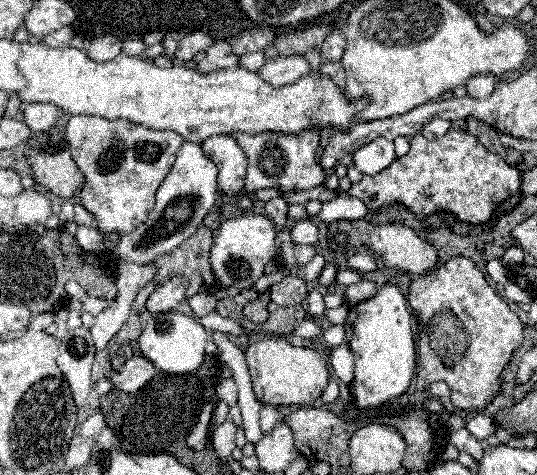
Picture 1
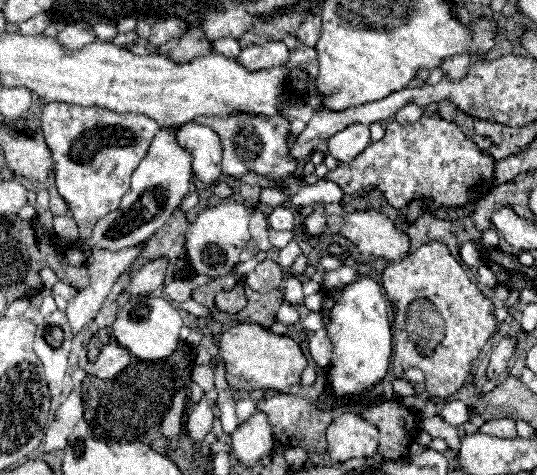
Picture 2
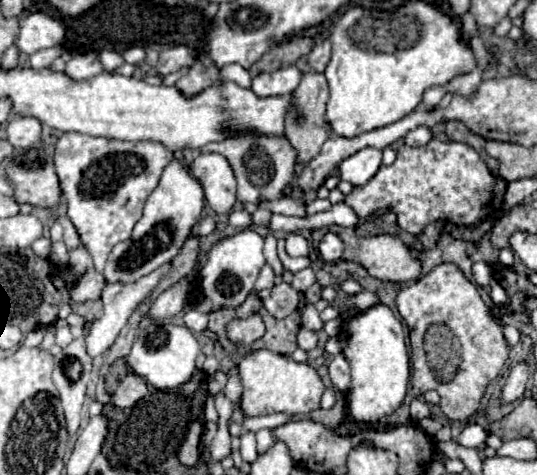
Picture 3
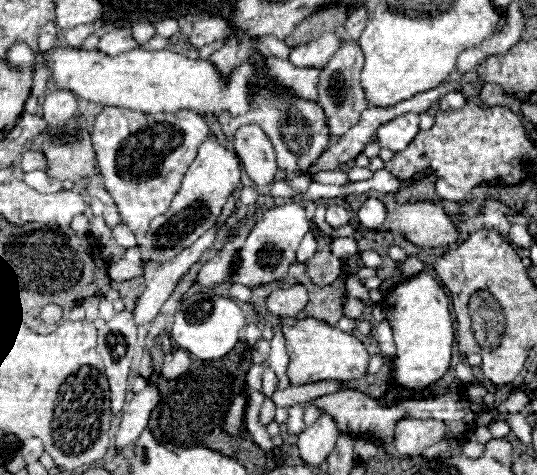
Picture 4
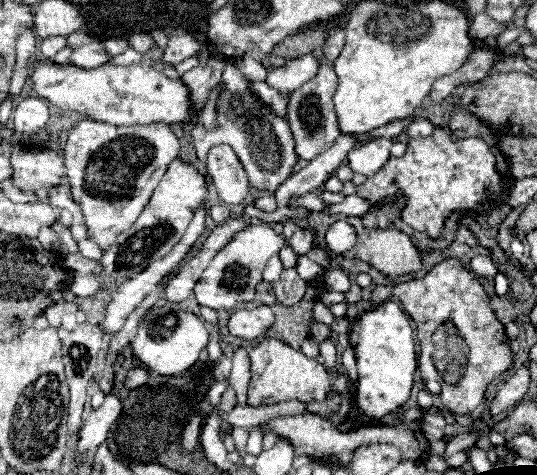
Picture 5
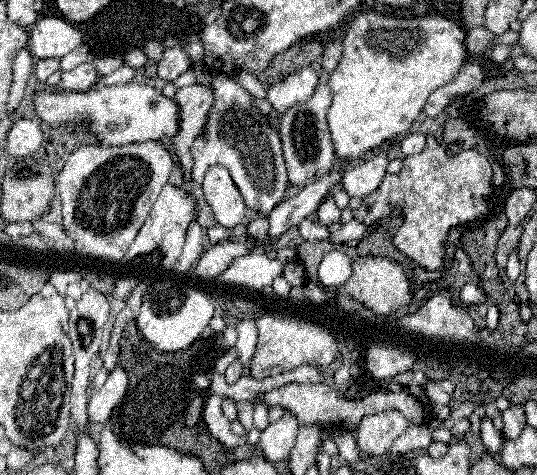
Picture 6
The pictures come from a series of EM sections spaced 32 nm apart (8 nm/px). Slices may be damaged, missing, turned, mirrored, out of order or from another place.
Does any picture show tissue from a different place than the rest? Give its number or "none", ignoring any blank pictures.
none

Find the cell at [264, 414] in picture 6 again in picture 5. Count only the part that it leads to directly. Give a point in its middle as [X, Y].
[255, 442]

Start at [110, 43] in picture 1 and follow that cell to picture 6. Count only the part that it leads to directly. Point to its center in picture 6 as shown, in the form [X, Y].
[80, 79]

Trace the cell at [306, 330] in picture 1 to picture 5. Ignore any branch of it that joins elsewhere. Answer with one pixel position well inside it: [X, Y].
[320, 332]

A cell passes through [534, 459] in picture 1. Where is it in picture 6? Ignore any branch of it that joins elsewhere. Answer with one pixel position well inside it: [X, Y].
[529, 451]

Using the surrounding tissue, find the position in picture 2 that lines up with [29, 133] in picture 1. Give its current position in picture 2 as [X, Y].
[5, 119]

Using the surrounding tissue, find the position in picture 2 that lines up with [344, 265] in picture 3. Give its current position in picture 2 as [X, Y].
[329, 241]

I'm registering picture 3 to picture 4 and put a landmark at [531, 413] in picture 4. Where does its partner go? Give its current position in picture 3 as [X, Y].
[484, 450]

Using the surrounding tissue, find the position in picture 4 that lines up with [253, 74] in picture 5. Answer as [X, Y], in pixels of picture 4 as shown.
[277, 55]

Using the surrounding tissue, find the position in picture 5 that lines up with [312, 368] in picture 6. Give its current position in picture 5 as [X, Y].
[305, 402]

